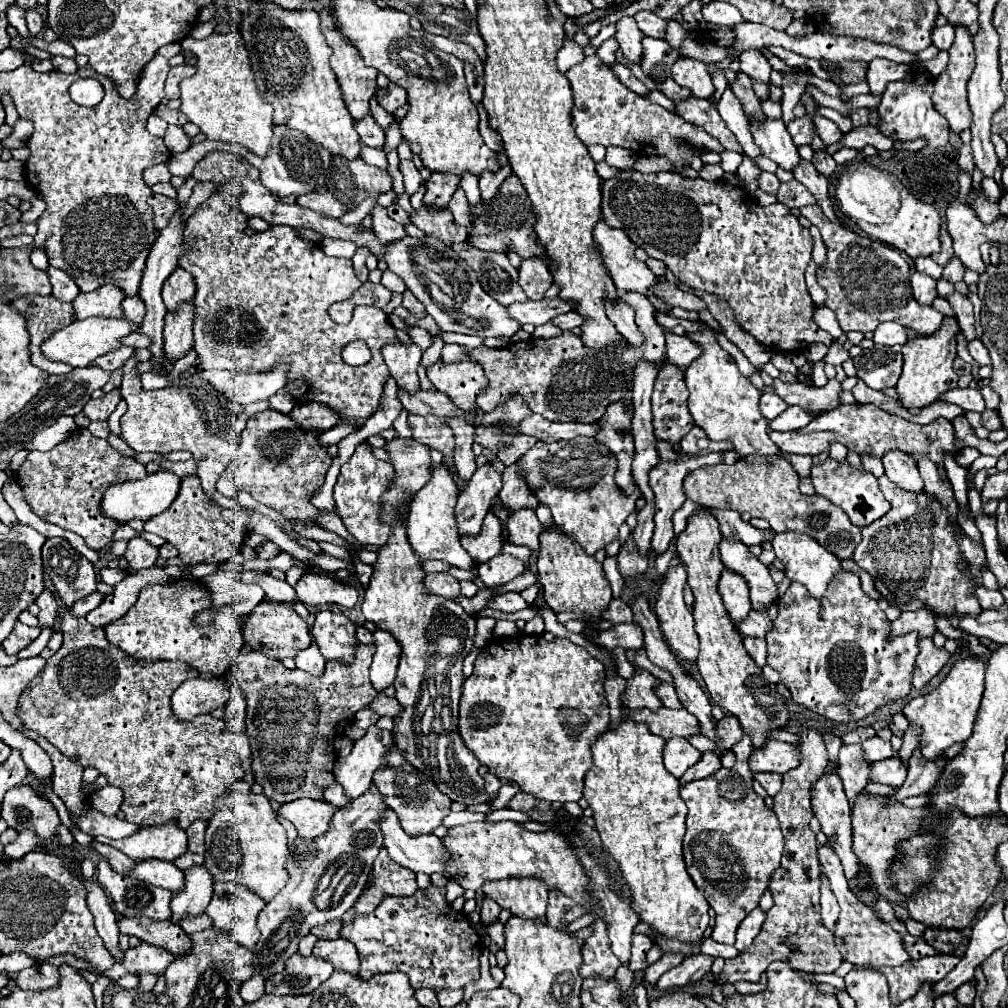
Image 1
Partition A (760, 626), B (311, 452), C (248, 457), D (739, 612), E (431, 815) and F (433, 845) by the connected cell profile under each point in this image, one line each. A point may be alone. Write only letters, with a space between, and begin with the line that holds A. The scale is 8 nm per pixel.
A
B C
D
E
F

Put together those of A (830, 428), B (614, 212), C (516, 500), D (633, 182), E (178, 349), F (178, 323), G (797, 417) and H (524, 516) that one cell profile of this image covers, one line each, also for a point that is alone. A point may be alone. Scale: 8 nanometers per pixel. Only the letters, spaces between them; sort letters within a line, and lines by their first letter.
A
B D
C
E F
G
H

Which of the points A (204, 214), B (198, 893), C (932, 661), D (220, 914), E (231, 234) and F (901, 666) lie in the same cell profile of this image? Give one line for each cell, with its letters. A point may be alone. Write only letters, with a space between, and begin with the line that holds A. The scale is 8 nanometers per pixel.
A E
B
C
D
F

